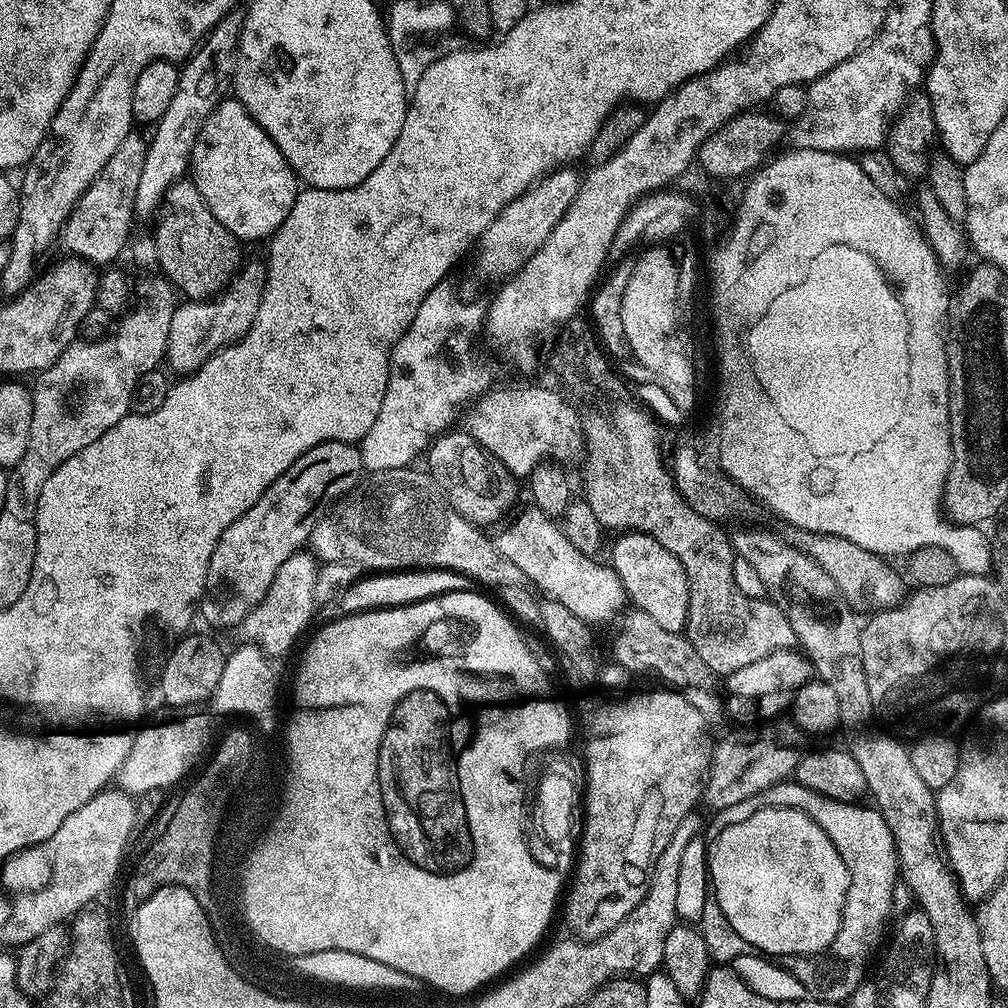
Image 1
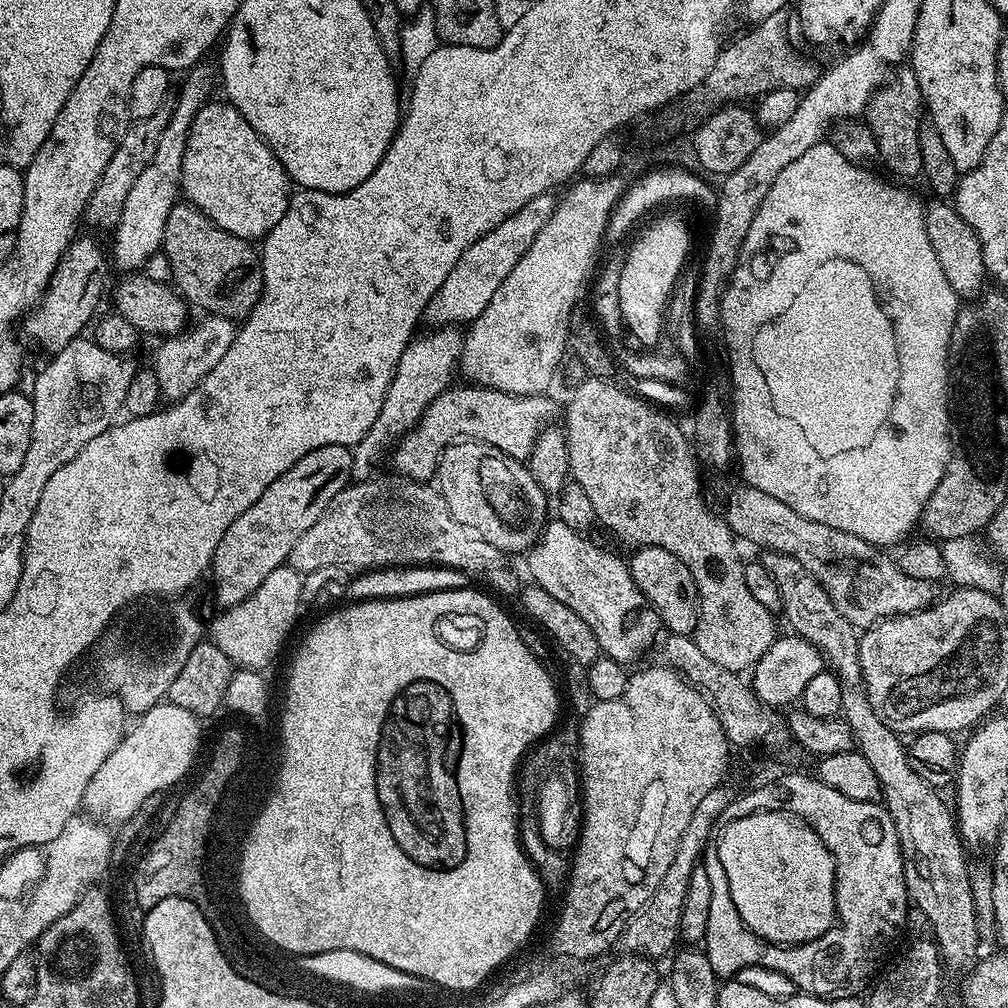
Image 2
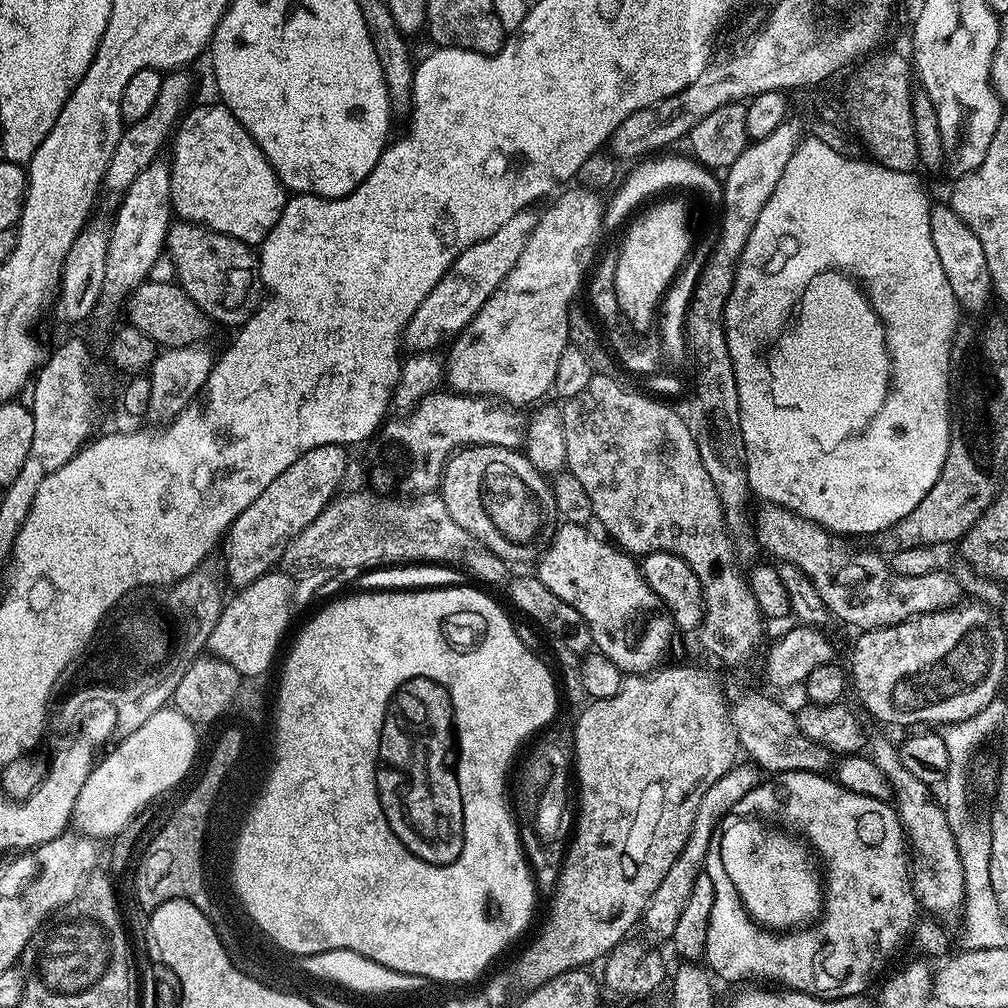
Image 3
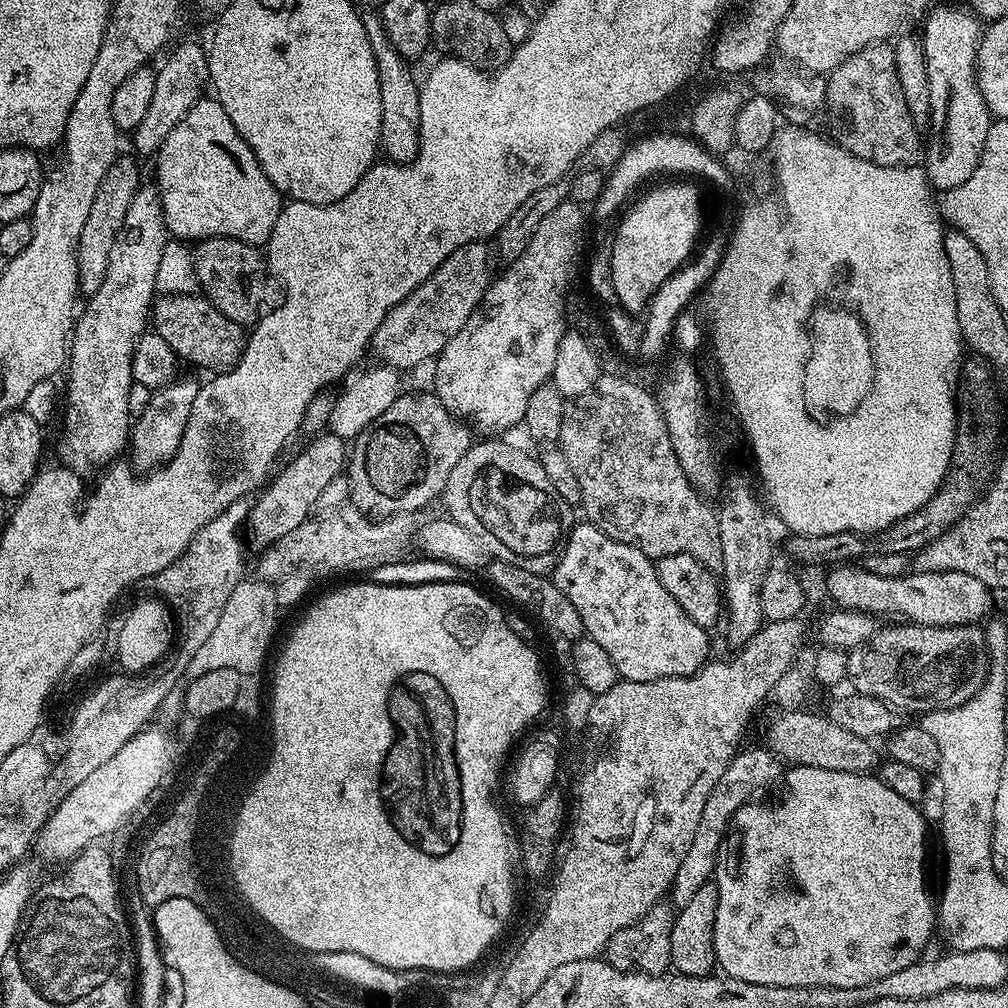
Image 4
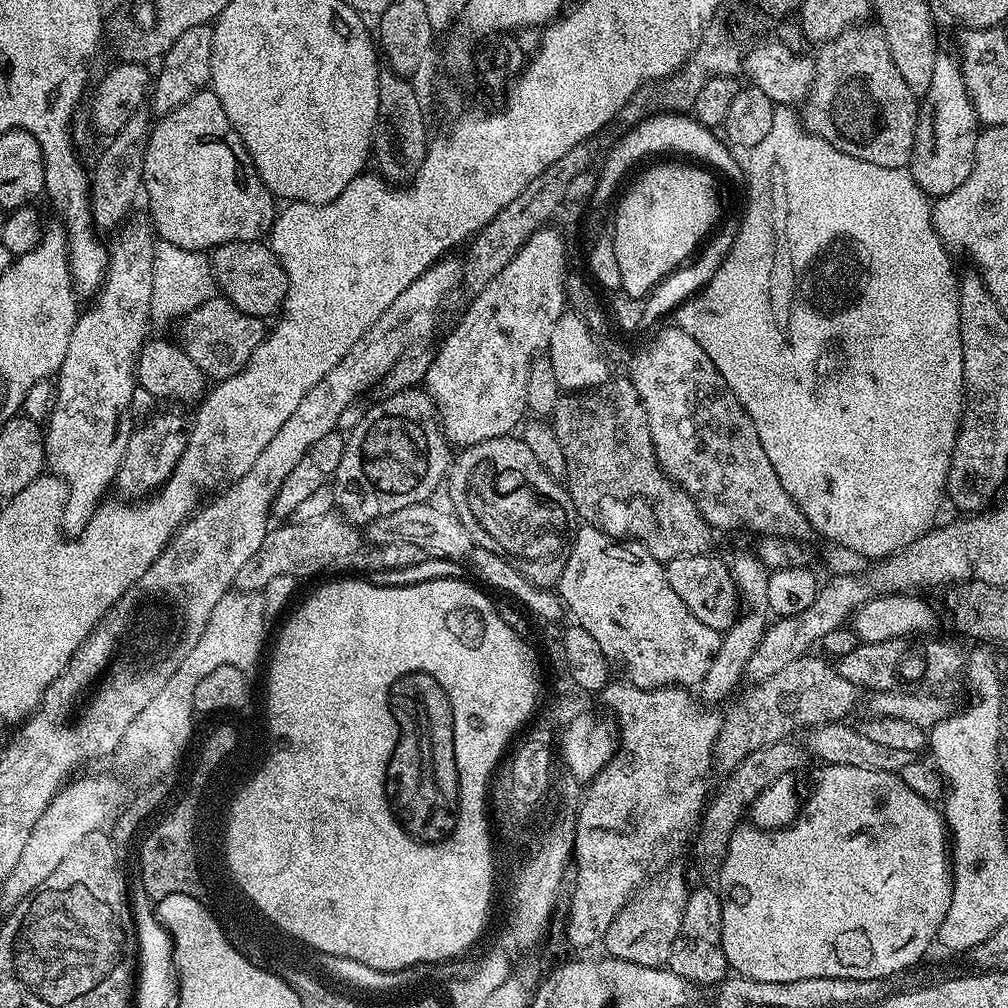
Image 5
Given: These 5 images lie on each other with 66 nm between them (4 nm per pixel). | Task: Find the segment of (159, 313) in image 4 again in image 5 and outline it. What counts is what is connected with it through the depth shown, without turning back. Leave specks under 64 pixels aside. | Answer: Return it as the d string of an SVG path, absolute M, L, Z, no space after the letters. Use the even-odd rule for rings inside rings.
M213 298L202 302L183 317L179 325L178 343L184 352L204 371L205 377L219 382L238 374L246 366L250 354L259 346L266 335L266 324L259 315L248 316L223 298ZM184 324L184 325L183 325ZM213 376L213 377L212 377Z

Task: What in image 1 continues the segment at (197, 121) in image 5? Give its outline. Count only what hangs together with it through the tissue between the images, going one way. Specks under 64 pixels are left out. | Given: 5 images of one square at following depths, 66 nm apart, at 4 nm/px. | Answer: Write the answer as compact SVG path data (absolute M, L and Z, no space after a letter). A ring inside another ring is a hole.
M235 98L221 100L202 122L192 151L190 179L206 206L210 206L210 214L241 242L271 238L286 222L298 191L297 174L282 150L274 146L270 134L250 118L246 106Z

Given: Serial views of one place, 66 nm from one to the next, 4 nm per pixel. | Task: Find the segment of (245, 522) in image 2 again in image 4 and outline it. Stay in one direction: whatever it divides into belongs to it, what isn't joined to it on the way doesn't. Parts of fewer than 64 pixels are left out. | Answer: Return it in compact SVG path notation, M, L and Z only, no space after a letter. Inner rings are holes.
M331 430L313 436L316 437L276 477L273 475L263 485L262 491L255 497L257 500L251 501L246 528L247 531L252 531L252 544L256 550L269 548L274 542L278 542L278 538L286 538L290 530L298 530L298 526L302 526L302 522L313 515L322 490L345 471L350 455L345 437L335 436Z

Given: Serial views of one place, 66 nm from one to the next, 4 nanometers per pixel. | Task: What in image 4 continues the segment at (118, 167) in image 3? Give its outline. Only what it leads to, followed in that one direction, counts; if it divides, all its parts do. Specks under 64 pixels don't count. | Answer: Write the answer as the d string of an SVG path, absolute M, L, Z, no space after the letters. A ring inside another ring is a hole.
M192 40L178 44L163 57L164 65L155 69L154 98L150 98L150 110L146 110L142 122L138 122L138 126L131 133L133 146L144 156L151 157L159 152L166 134L170 134L170 130L174 130L174 126L182 122L185 114L205 95L210 84L205 45L195 44Z

